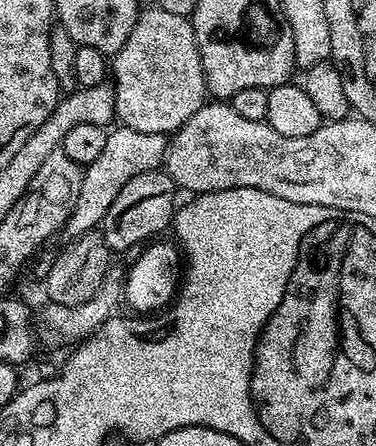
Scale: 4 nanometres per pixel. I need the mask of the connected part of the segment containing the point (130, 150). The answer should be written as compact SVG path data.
M124 126L114 127L106 135L103 150L95 162L84 165L79 186L79 198L75 202L75 210L67 218L63 229L66 237L82 236L94 231L104 221L111 202L135 178L135 174L151 172L162 167L167 151L167 136L164 132L149 134L143 130L131 130Z

